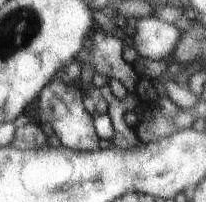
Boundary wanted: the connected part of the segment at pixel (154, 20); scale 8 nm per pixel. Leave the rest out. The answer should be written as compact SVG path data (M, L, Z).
M155 16L142 17L137 19L136 44L133 45L141 57L162 60L175 52L182 35L174 23L161 21Z

